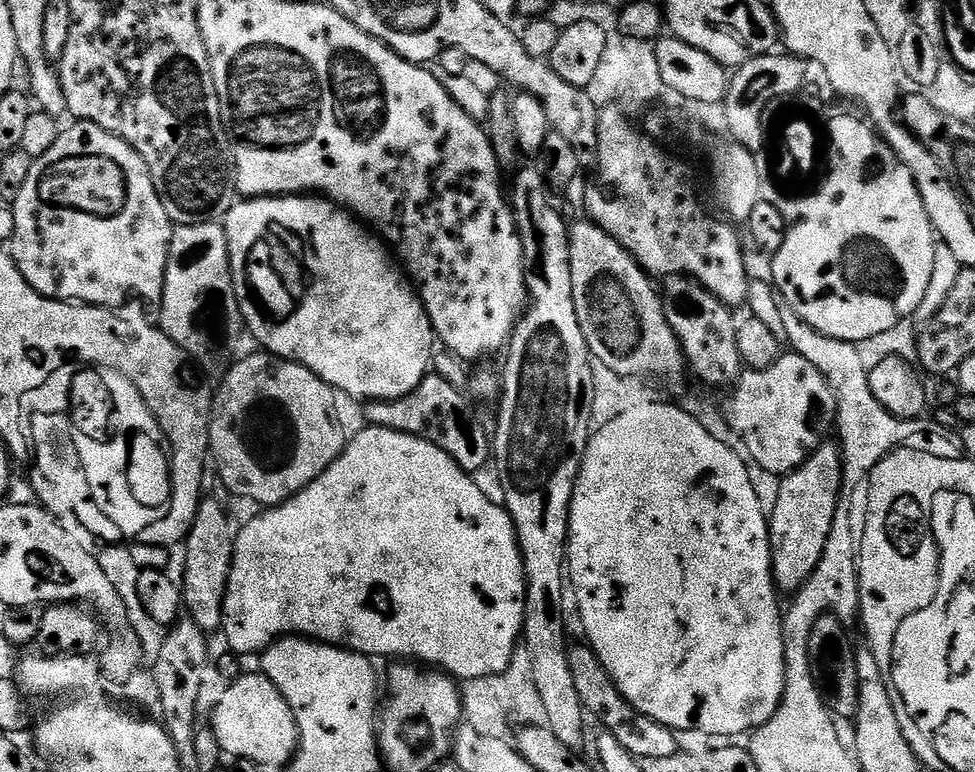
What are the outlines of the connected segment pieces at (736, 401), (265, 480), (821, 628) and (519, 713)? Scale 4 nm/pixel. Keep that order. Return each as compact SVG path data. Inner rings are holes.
M793 350L781 354L778 362L774 362L774 366L766 370L745 371L739 382L734 385L732 394L728 405L723 405L722 408L724 417L728 419L728 425L736 431L742 444L744 440L743 451L750 459L758 462L762 470L770 470L779 478L801 468L826 443L831 437L828 435L833 435L837 427L835 391L828 385L827 378L819 372L817 366L811 365L806 358Z
M263 350L257 351L257 356L248 356L245 360L240 360L232 369L229 367L223 373L224 381L220 384L220 389L215 389L212 397L212 421L208 427L208 447L210 449L211 463L216 463L216 472L220 475L220 480L229 488L231 495L254 498L263 506L275 506L286 503L291 496L310 486L336 459L344 453L346 435L340 429L340 420L336 417L337 393L318 374L314 374L306 366L295 364L292 360L281 360L280 357L271 355Z
M831 614L819 615L813 632L810 633L809 652L810 674L822 694L824 707L831 710L833 717L841 721L855 721L860 713L860 679L858 678L858 662L856 648L850 637L844 633L845 621Z
M522 644L517 645L511 658L511 665L501 675L465 681L461 687L461 700L463 721L486 738L505 739L510 718L516 719L517 725L533 728L546 728L549 724L545 717L542 698L539 697L538 688L534 685L530 652Z

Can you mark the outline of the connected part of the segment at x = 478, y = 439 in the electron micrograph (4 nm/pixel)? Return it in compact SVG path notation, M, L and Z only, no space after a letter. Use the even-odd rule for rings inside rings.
M429 374L424 377L422 383L417 386L410 394L406 394L397 400L374 400L363 405L364 416L369 425L373 428L389 428L395 432L402 434L410 434L422 438L426 442L430 442L434 446L438 446L438 450L442 450L446 454L450 454L450 458L454 458L454 462L462 471L469 474L477 474L484 467L490 464L490 436L480 429L478 421L472 417L472 412L468 409L468 404L464 401L465 393L461 389L450 386L450 382L446 382L446 378L435 374Z

